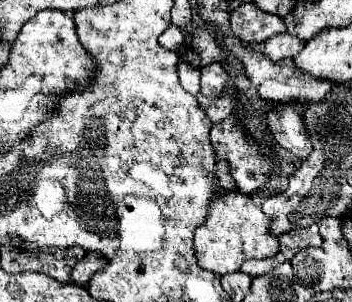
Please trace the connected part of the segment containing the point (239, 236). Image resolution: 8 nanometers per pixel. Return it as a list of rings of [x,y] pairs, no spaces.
[[[225,191],[215,193],[209,203],[209,213],[203,225],[195,231],[195,257],[201,269],[209,269],[211,273],[225,275],[233,273],[247,259],[265,259],[267,255],[275,255],[279,249],[277,237],[269,235],[269,217],[263,215],[261,207],[251,199],[251,195],[243,191]]]

